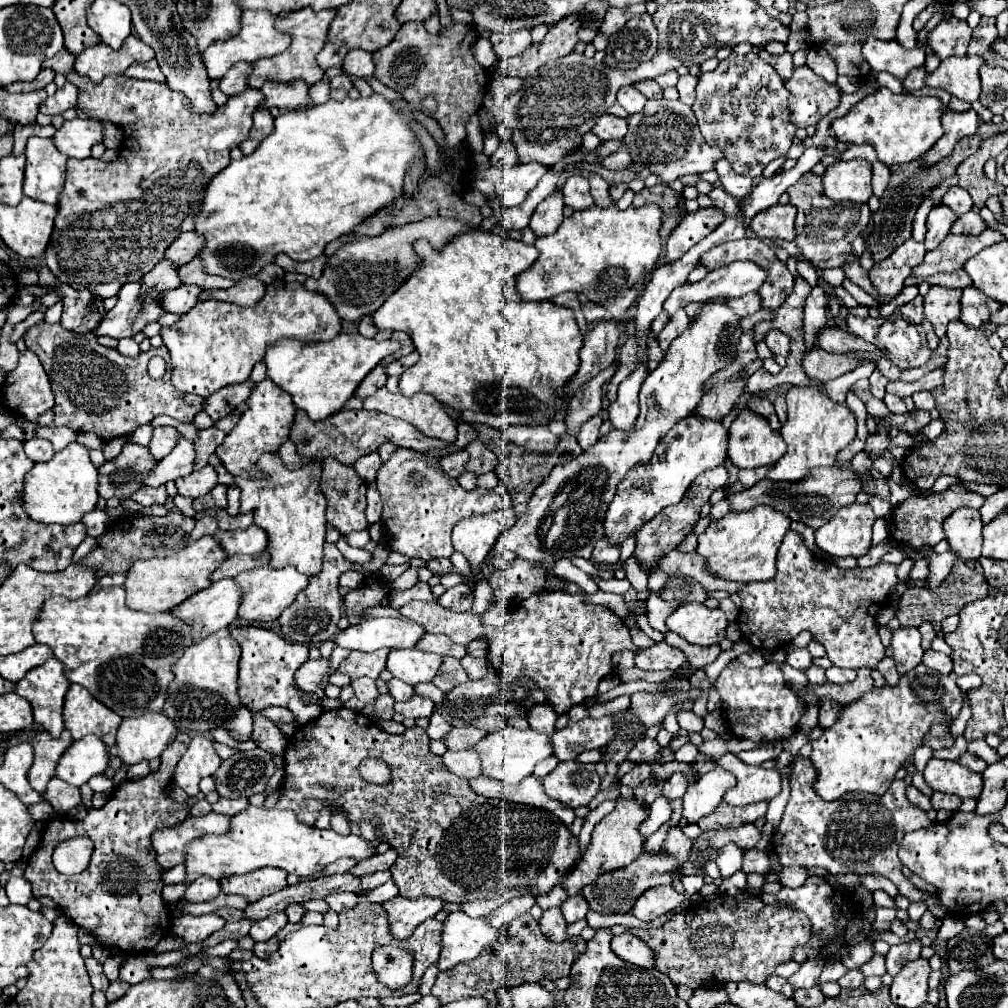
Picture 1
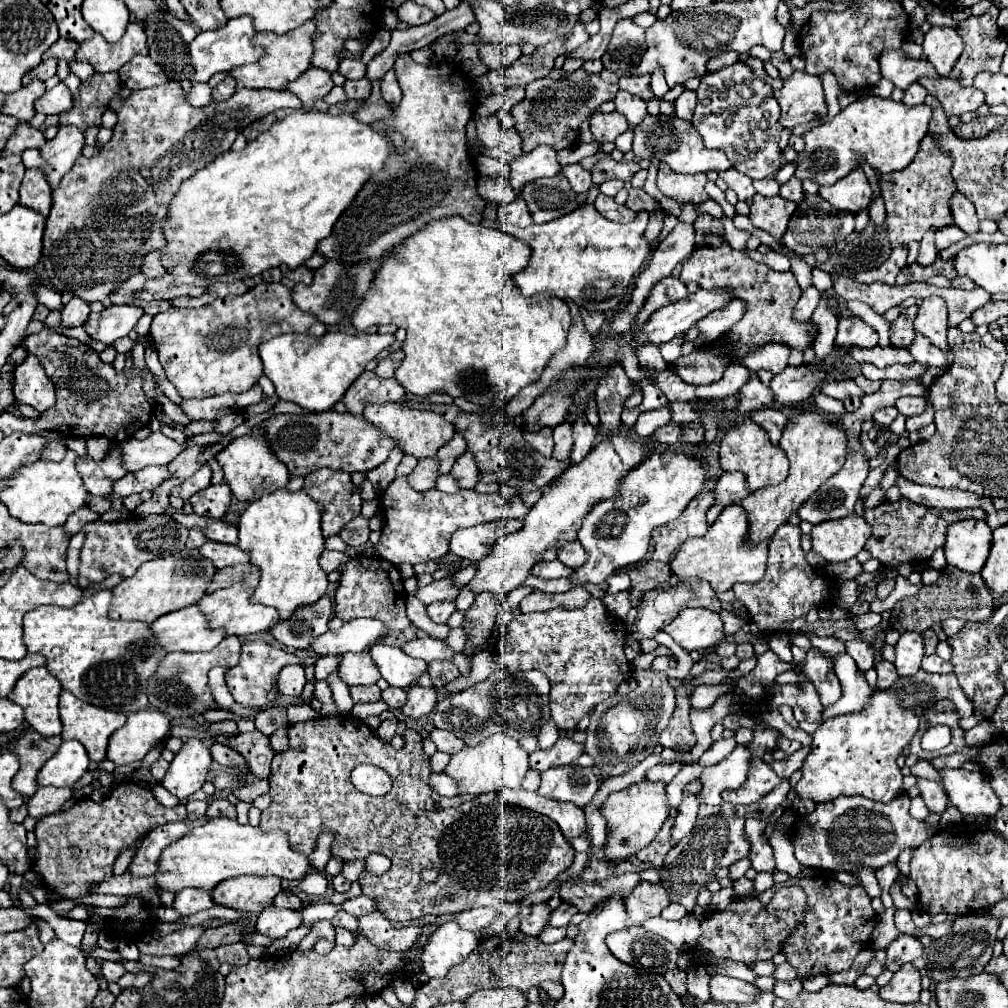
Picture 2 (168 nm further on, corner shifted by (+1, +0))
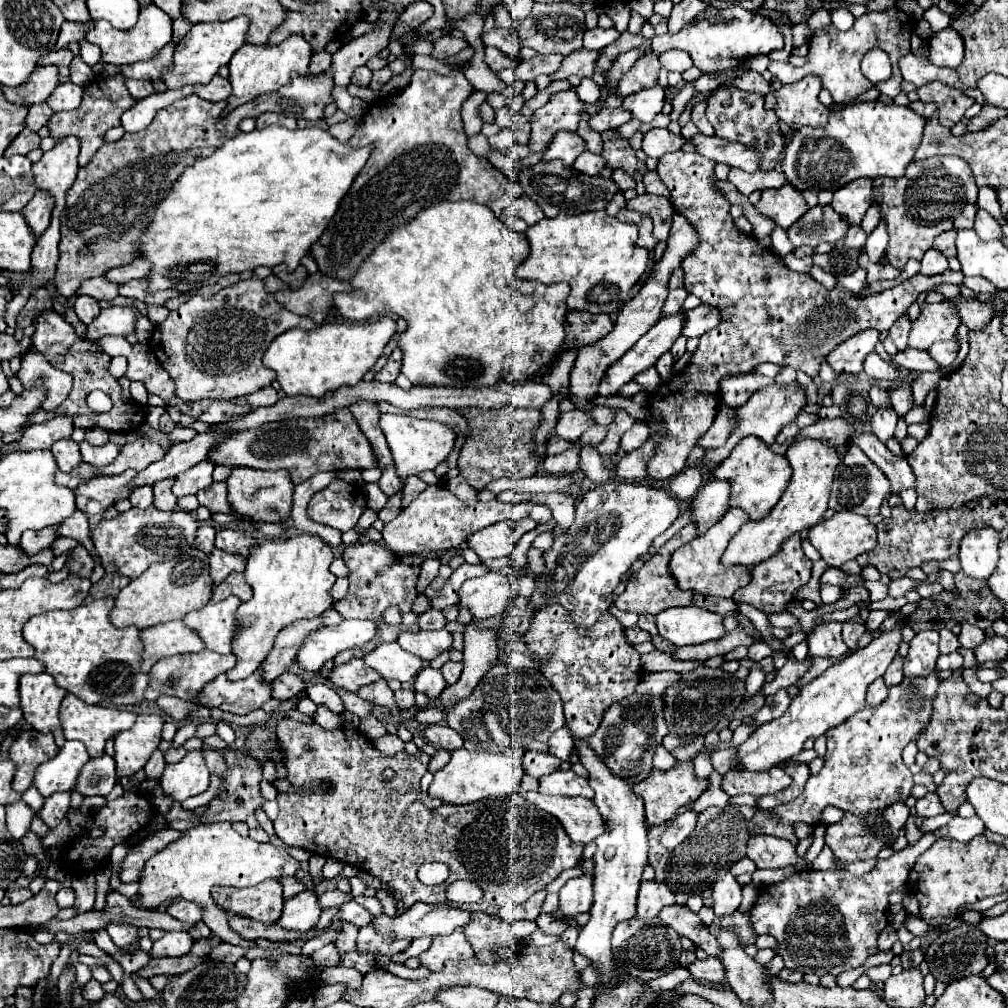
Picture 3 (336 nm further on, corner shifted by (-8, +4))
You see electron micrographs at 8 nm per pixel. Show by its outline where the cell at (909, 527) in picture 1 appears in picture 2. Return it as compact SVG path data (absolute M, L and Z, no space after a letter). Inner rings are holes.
M880 502L878 506L864 512L866 522L872 526L872 536L868 538L866 550L872 558L880 560L884 568L898 568L900 564L924 564L932 558L934 550L944 546L944 536L948 526L960 522L964 518L986 518L982 508L968 508L968 510L936 510L928 506L912 506L912 502Z

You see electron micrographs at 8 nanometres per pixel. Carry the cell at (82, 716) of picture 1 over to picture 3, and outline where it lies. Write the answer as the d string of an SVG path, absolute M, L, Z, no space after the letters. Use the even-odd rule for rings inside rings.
M67 694L63 704L61 704L61 712L59 712L61 724L63 724L63 734L67 740L79 740L85 744L87 752L91 758L105 754L105 744L109 738L113 738L117 732L121 730L129 730L135 720L137 714L135 712L127 712L127 710L117 710L117 708L105 708L105 706L95 706L95 704L87 704L81 702L81 698L77 698L75 694Z

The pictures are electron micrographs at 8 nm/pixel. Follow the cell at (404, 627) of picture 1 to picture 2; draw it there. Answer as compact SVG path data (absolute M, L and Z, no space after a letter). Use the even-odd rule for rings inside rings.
M356 618L344 622L338 630L328 630L326 634L312 638L308 650L310 656L342 656L346 652L362 652L366 646L372 646L374 640L388 634L388 628L374 618Z

